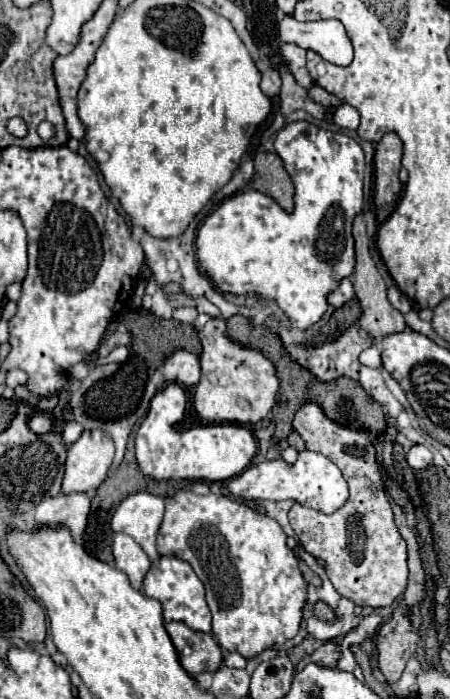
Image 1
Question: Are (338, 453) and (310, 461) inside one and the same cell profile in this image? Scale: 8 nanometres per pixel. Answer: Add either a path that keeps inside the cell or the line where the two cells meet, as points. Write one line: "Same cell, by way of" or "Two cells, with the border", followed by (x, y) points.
Two cells, with the border (350, 491), (348, 490), (347, 480), (343, 477), (343, 472), (340, 470), (340, 467), (337, 467), (336, 463), (327, 459), (323, 454), (304, 448)

